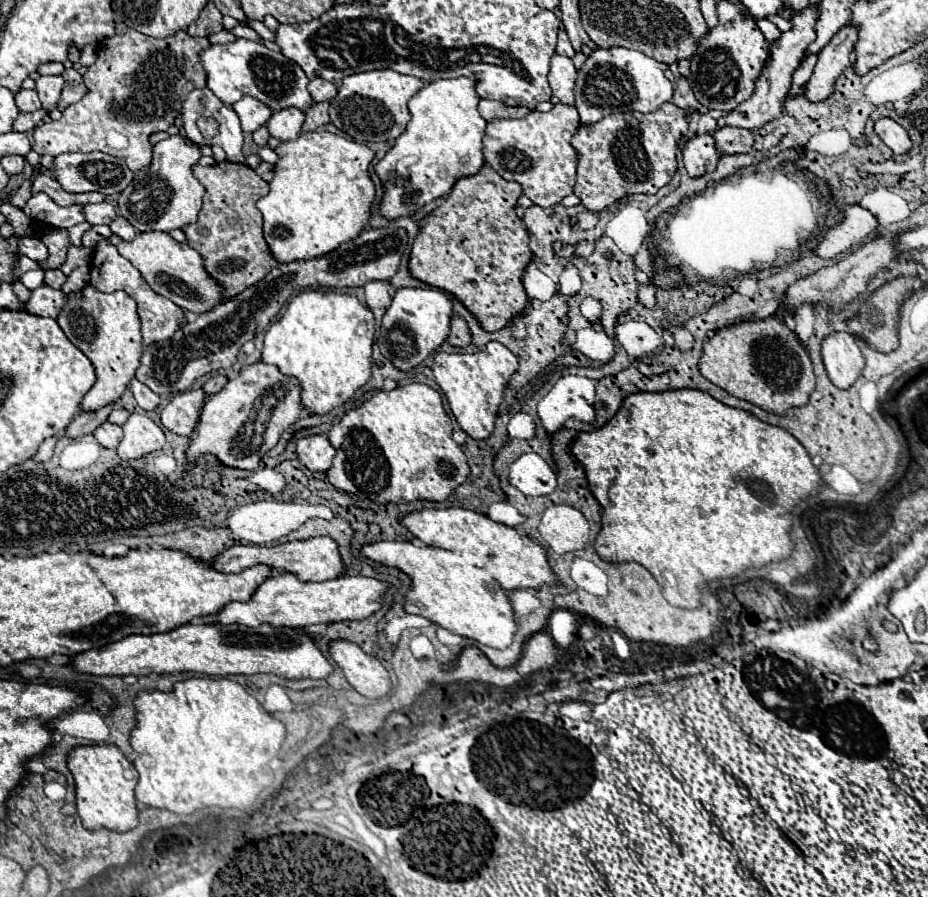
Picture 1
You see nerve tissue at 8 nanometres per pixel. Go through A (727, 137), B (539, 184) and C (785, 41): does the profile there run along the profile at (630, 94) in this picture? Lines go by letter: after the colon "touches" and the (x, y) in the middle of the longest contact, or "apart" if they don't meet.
A: apart
B: touches (578, 113)
C: apart

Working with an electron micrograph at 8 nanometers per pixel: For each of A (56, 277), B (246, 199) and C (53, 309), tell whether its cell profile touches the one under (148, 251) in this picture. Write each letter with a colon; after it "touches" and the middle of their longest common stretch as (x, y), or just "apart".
A: apart
B: touches (206, 270)
C: apart

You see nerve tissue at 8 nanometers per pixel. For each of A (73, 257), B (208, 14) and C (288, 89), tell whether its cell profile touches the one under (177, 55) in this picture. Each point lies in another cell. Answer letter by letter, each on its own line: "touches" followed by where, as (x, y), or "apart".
A: apart
B: touches (195, 36)
C: touches (201, 63)

